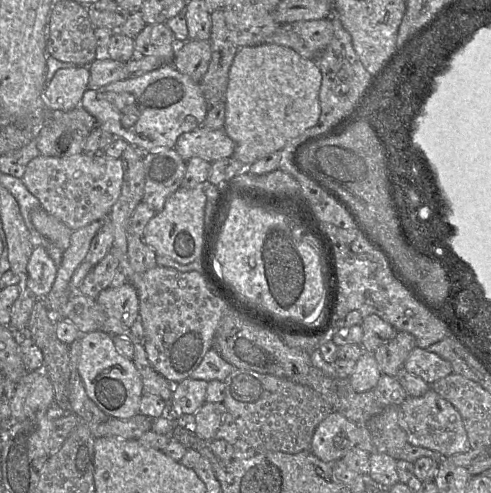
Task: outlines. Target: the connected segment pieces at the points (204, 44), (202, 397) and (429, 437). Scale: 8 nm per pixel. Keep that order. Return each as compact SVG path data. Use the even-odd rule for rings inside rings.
M208 40L177 42L172 65L177 71L200 83L211 60L211 43Z
M186 378L173 385L172 401L182 415L194 415L206 402L208 382Z
M433 388L419 397L407 396L400 404L399 424L407 434L408 443L439 452L443 457L470 450L467 433L458 410Z

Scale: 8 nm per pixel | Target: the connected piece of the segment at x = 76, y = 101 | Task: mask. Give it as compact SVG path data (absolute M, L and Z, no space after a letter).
M88 67L59 69L43 91L43 101L50 111L69 111L80 106L88 89Z

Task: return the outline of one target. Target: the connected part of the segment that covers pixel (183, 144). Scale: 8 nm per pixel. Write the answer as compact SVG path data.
M203 125L180 135L175 145L175 150L186 162L200 157L213 163L231 157L234 149L235 144L224 129L210 130Z

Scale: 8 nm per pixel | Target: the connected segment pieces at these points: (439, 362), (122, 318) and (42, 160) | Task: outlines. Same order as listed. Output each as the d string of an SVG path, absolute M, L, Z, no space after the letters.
M415 347L404 362L404 368L421 377L428 384L453 373L452 365L438 354Z
M129 282L102 290L96 301L108 316L117 319L127 328L139 318L139 297Z
M81 153L67 158L38 156L27 165L22 178L41 207L73 231L106 219L121 194L123 164L119 158Z

